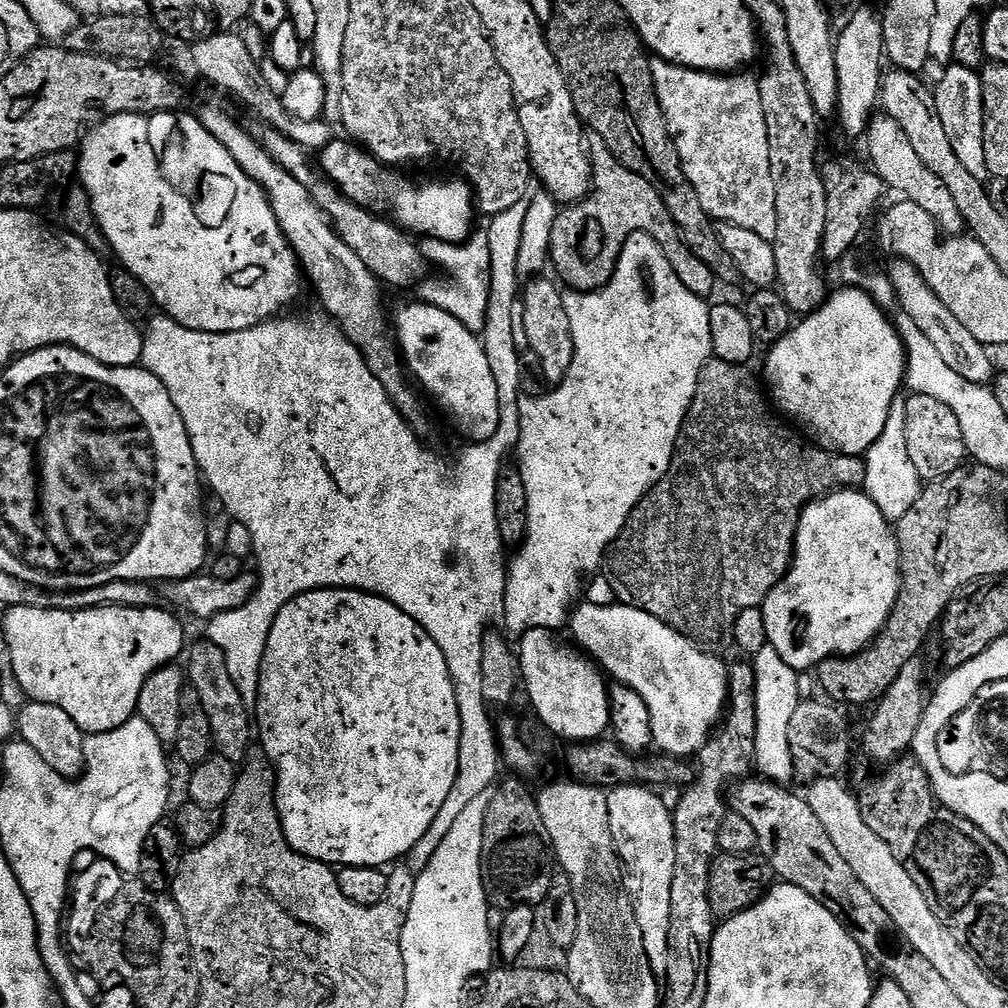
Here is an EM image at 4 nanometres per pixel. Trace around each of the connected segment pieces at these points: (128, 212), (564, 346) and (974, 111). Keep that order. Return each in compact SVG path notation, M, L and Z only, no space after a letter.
M118 114L111 116L109 120L102 121L95 128L91 129L83 137L78 148L78 180L85 191L88 192L89 202L93 206L93 214L96 216L97 224L101 228L102 234L108 240L108 247L111 255L116 255L119 267L125 268L146 290L152 295L153 305L163 315L168 316L174 322L186 326L190 330L199 332L241 332L250 330L254 326L264 323L266 320L279 317L287 304L292 304L296 300L296 295L300 292L300 280L302 284L302 269L292 252L292 247L288 244L288 239L282 234L278 226L278 218L274 218L274 210L266 198L264 191L256 185L247 174L230 158L230 150L210 134L204 125L200 123L195 115L184 116L176 124L176 136L172 140L169 148L164 148L160 156L156 153L156 148L152 145L152 124L147 115L138 114Z
M545 278L529 279L522 288L522 309L524 315L522 322L526 328L527 341L531 348L531 355L536 355L536 360L540 363L540 372L549 380L549 385L555 386L560 384L570 370L570 362L574 362L574 334L570 334L570 318L566 314L564 305L564 292L561 291L555 283L544 280Z
M955 62L949 63L941 72L944 73L941 74L940 81L934 84L938 118L942 118L942 126L950 138L950 146L954 146L954 154L958 154L962 166L966 166L966 170L970 170L974 178L987 181L989 175L984 145L984 91L980 72Z

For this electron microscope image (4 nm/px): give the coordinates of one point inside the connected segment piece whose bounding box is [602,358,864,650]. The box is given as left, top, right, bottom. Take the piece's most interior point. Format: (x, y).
(710, 539)

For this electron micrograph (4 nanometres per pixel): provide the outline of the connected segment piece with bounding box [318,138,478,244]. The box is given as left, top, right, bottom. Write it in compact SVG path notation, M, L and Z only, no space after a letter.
M334 138L318 154L318 167L337 188L343 192L344 197L352 200L358 206L370 208L377 214L390 214L391 219L399 227L403 228L409 234L415 234L417 237L430 239L440 239L442 242L452 244L463 244L474 231L472 219L478 216L475 199L472 195L472 187L463 179L448 180L443 184L440 180L432 180L429 184L415 184L406 177L396 177L391 167L382 167L379 160L374 159L369 152L357 146L351 139Z

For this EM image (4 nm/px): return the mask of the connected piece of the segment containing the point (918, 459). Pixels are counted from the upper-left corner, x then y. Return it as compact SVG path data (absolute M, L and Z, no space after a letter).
M924 394L909 395L904 400L906 406L906 451L910 453L910 462L918 470L921 481L941 480L954 470L965 467L968 447L962 438L962 425L946 402Z

